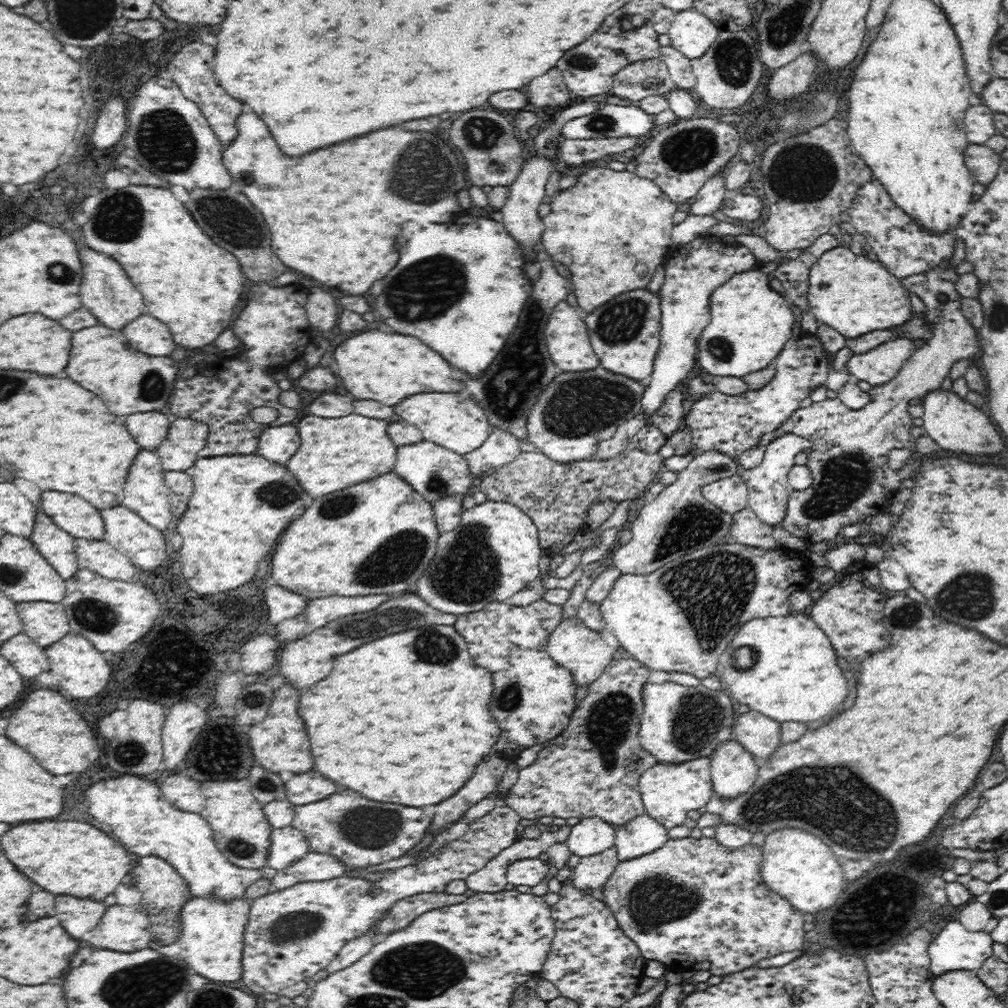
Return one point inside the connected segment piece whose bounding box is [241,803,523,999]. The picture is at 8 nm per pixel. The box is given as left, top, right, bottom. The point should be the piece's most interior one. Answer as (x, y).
(292, 934)

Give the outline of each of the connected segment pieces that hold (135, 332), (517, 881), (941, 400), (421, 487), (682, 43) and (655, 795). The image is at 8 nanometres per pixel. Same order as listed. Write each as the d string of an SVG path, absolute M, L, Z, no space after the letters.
M142 314L140 318L126 324L122 334L132 348L150 356L168 356L176 348L166 324L148 314Z
M533 858L533 859L520 859L516 862L513 862L507 868L507 882L514 885L514 886L536 886L542 881L546 879L548 873L552 872L555 873L555 869L553 866L548 865L546 861L543 861L540 858Z
M938 389L929 392L923 400L924 430L940 449L970 456L996 456L1002 452L1002 436L998 434L990 418L982 410L976 410L972 404L959 398L952 390Z
M428 440L398 446L393 471L432 504L443 495L465 494L476 487L463 455Z
M692 8L674 15L668 35L671 45L692 62L708 52L719 31L708 17Z
M702 757L685 763L656 763L639 778L642 804L646 815L654 818L665 829L682 826L686 819L704 808L716 796L711 779L711 760Z

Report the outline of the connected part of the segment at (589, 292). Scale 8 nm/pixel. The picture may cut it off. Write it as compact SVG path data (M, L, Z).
M594 167L579 176L575 186L563 190L548 203L549 215L543 218L542 246L554 260L566 264L572 272L574 294L584 312L592 312L604 302L638 288L646 288L656 268L663 264L675 245L672 240L672 214L676 204L651 180L629 171L614 171L607 167Z

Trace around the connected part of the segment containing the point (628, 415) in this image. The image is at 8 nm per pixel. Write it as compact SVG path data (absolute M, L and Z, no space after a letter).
M604 367L582 372L561 372L540 395L528 420L527 441L558 463L590 459L598 444L615 436L618 428L641 414L645 384Z

